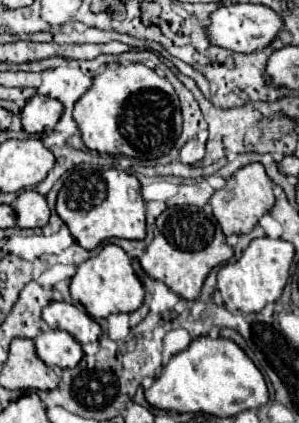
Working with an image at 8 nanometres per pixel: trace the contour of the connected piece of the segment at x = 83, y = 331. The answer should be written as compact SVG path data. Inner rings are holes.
M50 302L42 310L42 320L50 328L58 328L72 334L74 340L80 344L96 342L102 334L100 326L92 316L88 316L84 310L76 308L74 304L66 304L66 302Z

